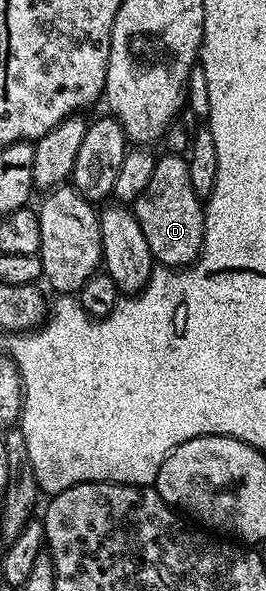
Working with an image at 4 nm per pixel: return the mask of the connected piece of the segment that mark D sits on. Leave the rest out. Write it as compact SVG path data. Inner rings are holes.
M162 154L156 159L156 170L152 179L144 186L144 194L133 201L134 216L144 230L148 250L152 250L155 261L167 268L184 268L202 254L202 243L206 233L204 204L192 188L187 157L182 154Z

